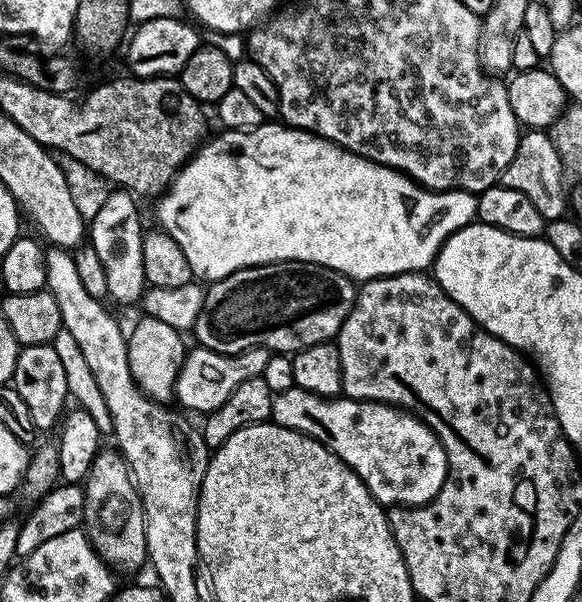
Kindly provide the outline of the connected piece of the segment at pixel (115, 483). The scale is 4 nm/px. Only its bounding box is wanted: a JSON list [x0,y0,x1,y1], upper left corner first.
[81,450,147,572]

